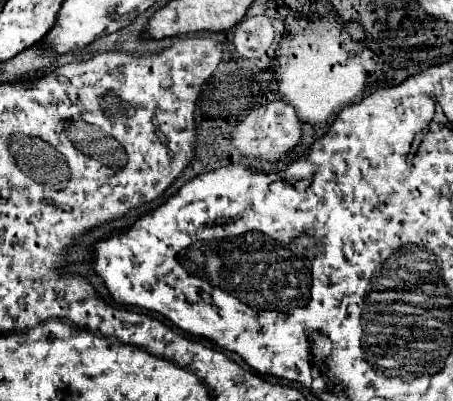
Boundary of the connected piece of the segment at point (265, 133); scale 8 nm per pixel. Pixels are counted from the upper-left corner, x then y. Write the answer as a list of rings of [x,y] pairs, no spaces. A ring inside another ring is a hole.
[[[273,101],[268,105],[262,105],[254,109],[232,133],[230,137],[234,141],[234,147],[246,155],[256,159],[268,159],[276,161],[280,157],[286,157],[286,153],[300,141],[300,121],[296,117],[296,111],[282,101]]]

